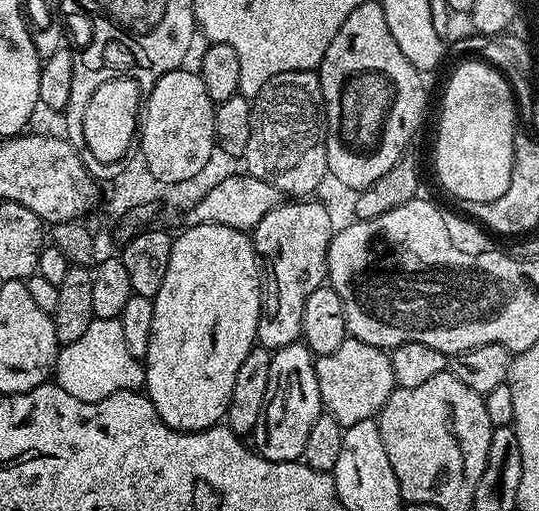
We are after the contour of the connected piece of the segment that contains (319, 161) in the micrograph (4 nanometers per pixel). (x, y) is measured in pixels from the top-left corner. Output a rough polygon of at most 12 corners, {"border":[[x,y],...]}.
{"border":[[320,73],[252,95],[244,169],[285,196],[329,174]]}

